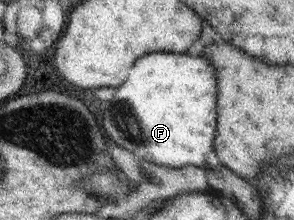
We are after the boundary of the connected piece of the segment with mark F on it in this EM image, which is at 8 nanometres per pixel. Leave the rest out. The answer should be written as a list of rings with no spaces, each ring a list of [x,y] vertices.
[[[156,52],[142,56],[130,68],[128,80],[116,90],[114,98],[106,102],[102,126],[112,142],[152,164],[168,168],[207,167],[206,156],[212,152],[216,136],[216,76],[212,64],[202,56],[190,54]]]

